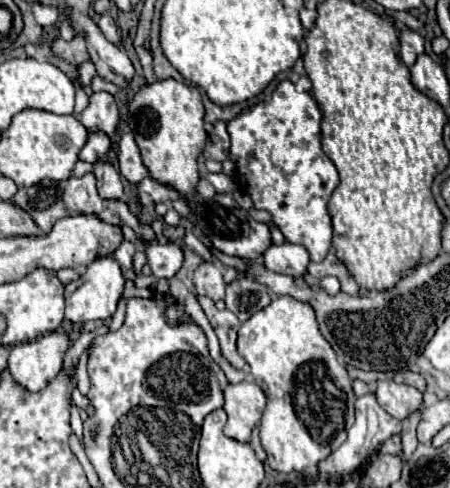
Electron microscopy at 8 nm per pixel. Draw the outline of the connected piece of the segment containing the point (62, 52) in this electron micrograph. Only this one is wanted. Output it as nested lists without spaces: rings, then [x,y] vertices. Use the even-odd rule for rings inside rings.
[[[75,37],[73,41],[63,41],[63,39],[55,39],[53,41],[53,49],[59,57],[67,59],[69,63],[73,65],[79,65],[81,61],[87,61],[89,55],[87,55],[87,47],[85,47],[85,41],[81,37]]]

